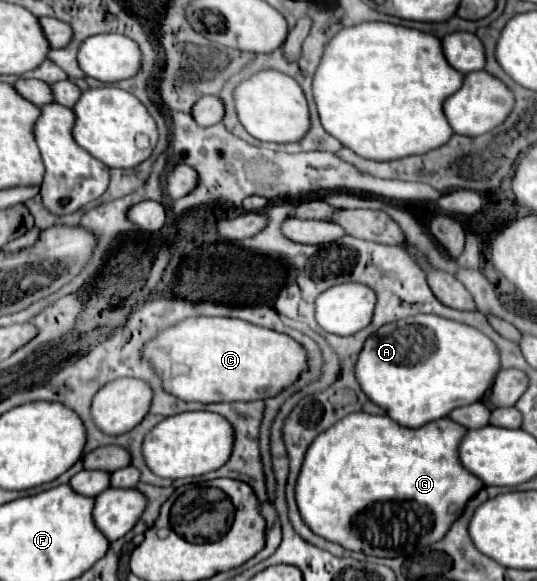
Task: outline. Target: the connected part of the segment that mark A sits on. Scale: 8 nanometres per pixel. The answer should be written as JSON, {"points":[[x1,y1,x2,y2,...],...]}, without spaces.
{"points":[[438,315,406,317,402,319,402,323,398,321,380,327,374,335,366,339,366,345,360,351,356,363,356,377,370,401,386,409,388,417,392,417,396,423,412,429,448,417,450,411,454,411,456,407,476,403,492,387,498,371,500,351,488,335,484,335,476,327]]}

